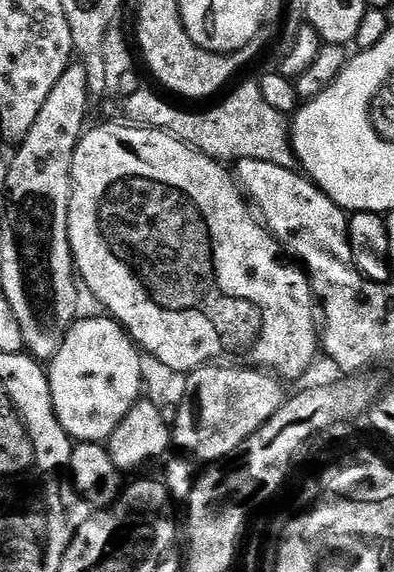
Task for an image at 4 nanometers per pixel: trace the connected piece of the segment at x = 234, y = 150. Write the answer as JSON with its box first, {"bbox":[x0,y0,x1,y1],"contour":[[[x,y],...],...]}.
{"bbox":[116,80,296,169],"contour":[[[241,80],[236,90],[221,105],[213,109],[200,110],[200,107],[183,109],[175,100],[167,96],[159,97],[152,89],[141,87],[133,94],[121,96],[116,109],[129,125],[146,129],[160,129],[179,141],[185,141],[200,153],[213,157],[221,163],[235,163],[246,159],[258,159],[266,163],[278,163],[278,167],[296,169],[296,152],[292,149],[290,125],[285,114],[279,113],[266,103],[260,90],[259,80]]]}

